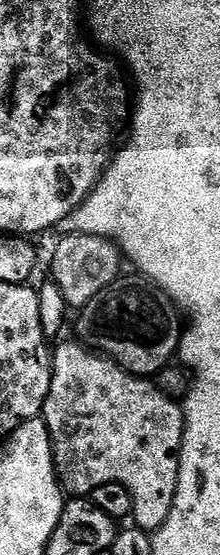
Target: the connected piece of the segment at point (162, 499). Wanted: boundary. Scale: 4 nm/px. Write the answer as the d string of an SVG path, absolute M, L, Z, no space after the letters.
M71 340L65 345L55 346L52 355L52 382L42 414L52 440L52 461L56 465L56 480L59 481L61 490L68 495L91 495L95 489L102 487L102 483L122 483L122 487L126 487L126 491L130 491L130 495L134 499L132 517L135 524L145 531L161 529L170 515L172 504L176 498L176 484L180 470L180 448L184 438L184 410L181 402L162 395L162 391L149 378L135 377L134 374L127 373L121 365L116 364L109 357L80 344L79 340Z

